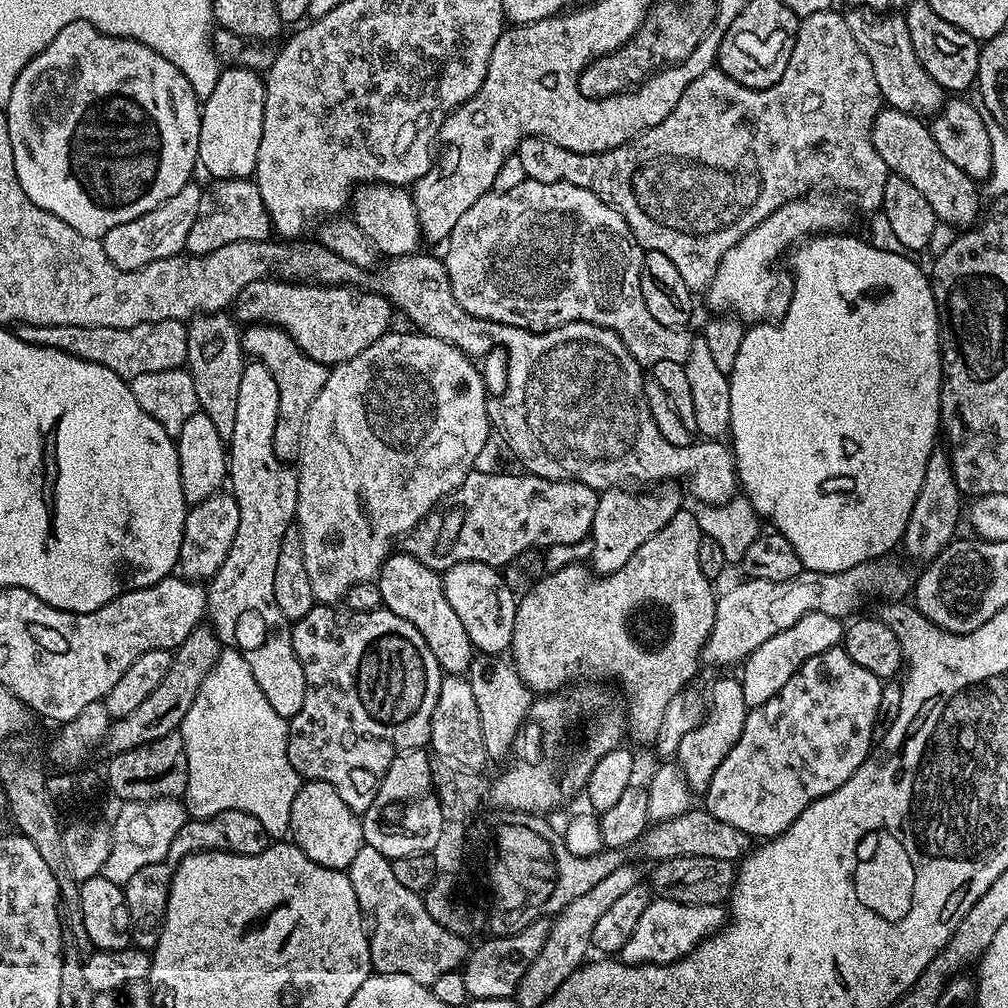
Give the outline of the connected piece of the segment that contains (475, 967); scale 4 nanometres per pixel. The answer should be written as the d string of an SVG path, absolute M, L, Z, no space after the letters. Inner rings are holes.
M547 919L535 920L530 926L518 930L518 934L489 935L488 940L482 941L477 948L473 947L462 965L469 997L473 1000L515 997L518 982L522 982L522 974L530 970L530 962L534 962L542 946L546 946L549 927Z

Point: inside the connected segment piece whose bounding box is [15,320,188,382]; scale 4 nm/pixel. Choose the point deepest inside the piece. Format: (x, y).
(144, 349)

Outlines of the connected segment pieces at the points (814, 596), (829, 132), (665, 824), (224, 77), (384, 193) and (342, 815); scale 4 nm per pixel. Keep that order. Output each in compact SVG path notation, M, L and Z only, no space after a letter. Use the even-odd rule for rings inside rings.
M893 558L880 560L867 560L864 564L850 566L850 570L841 572L810 572L803 571L786 582L771 582L766 579L743 579L742 582L734 585L723 592L716 599L714 626L710 630L710 638L704 643L703 663L708 664L736 664L748 659L748 655L766 638L774 638L774 634L782 634L782 630L788 630L790 626L798 622L811 612L828 614L839 618L848 618L860 608L860 603L867 596L876 596L881 592L884 598L900 598L904 591L911 589L914 584L913 573L908 573L907 563L899 564Z
M829 10L810 14L801 19L794 50L790 54L790 62L786 66L782 78L774 86L747 88L734 82L734 78L721 72L719 67L713 66L710 70L706 70L706 74L702 74L702 78L694 78L694 82L690 82L690 86L686 86L686 94L682 94L682 98L678 98L678 106L674 106L674 110L670 110L670 114L666 114L666 118L662 122L658 122L658 126L646 130L641 136L627 140L614 150L582 154L574 150L566 150L543 136L527 136L521 142L518 153L522 158L523 167L526 169L529 180L570 182L574 186L582 186L586 190L598 194L598 198L602 198L602 202L618 209L622 218L626 218L634 238L645 252L666 254L666 258L670 258L670 262L674 262L678 274L682 274L688 289L694 294L704 294L707 293L708 284L714 278L714 274L728 250L746 234L750 234L750 230L754 230L760 222L770 218L770 214L774 214L776 210L786 206L791 200L799 200L801 196L807 196L813 190L819 189L816 188L819 184L829 184L832 188L841 188L842 191L856 196L856 200L864 212L872 212L875 208L877 211L883 205L886 182L890 173L886 162L882 162L878 150L874 150L872 145L872 119L880 113L881 107L882 97L872 69L872 60L866 56L862 46L858 46L852 33L851 23L847 19L843 20L836 10Z
M700 806L689 808L688 811L678 814L678 818L655 821L638 844L648 862L670 858L722 858L739 862L753 847L753 837L748 836L746 830L738 830L738 826L730 826L727 822L714 818L714 814Z
M225 67L218 78L218 86L214 86L214 94L202 101L200 110L200 133L198 134L198 164L209 172L212 180L247 180L255 173L258 162L258 146L262 143L262 118L264 117L264 82L261 73L250 68Z
M363 183L351 193L350 219L374 242L381 257L410 256L422 244L416 197L407 187L392 184Z
M310 780L301 783L298 794L294 798L294 806L290 814L291 839L297 848L301 848L314 862L327 868L346 870L350 862L354 862L354 854L363 848L364 826L361 817L338 795L338 790L330 786L330 782Z

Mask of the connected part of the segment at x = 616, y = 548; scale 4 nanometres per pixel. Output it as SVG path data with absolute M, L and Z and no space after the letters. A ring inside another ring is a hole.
M617 486L600 492L598 510L594 510L594 526L590 537L592 544L591 567L597 573L607 574L614 570L622 570L626 562L646 542L646 538L654 538L674 514L681 511L680 492L676 486L656 486L651 490L629 490Z

